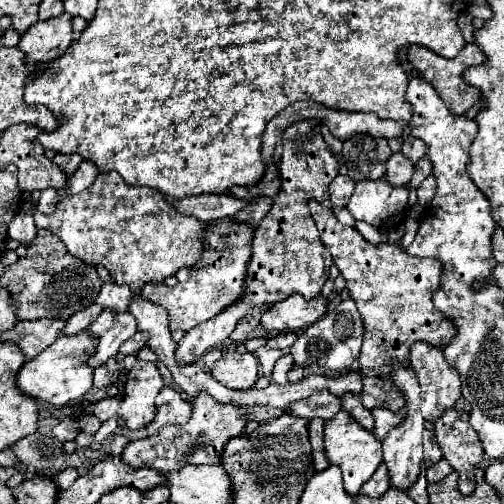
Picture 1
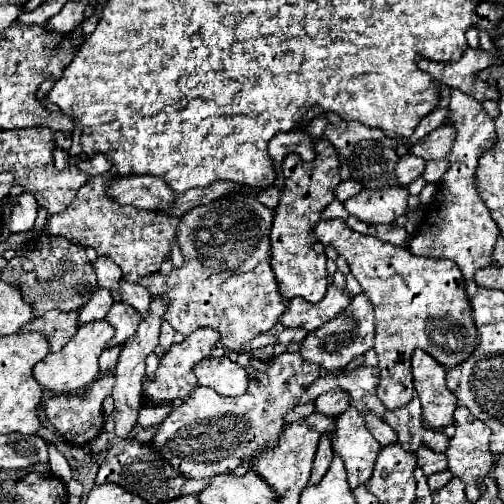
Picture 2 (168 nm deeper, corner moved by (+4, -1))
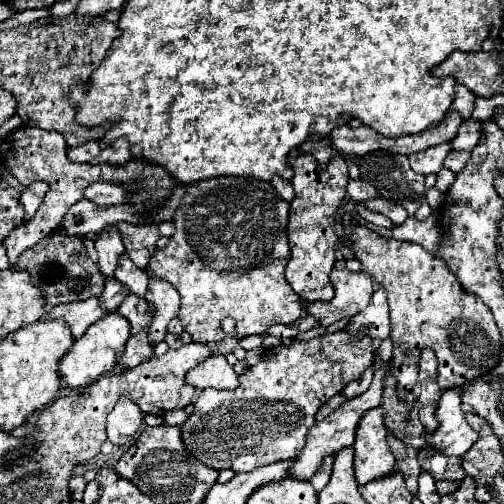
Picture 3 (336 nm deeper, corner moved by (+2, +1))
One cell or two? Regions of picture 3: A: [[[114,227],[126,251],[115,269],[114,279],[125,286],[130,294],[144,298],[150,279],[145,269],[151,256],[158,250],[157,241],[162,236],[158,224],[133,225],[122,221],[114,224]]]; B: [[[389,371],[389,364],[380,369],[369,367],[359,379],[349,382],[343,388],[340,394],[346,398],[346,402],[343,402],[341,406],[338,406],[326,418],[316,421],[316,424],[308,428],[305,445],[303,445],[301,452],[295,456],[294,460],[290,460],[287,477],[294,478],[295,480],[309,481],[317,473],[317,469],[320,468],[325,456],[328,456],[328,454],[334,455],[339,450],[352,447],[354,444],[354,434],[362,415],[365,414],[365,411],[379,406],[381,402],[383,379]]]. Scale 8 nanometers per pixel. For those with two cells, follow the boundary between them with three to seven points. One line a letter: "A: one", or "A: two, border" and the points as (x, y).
A: two, border (126, 252), (132, 263), (144, 271)
B: two, border (374, 369), (368, 387), (360, 394), (346, 399)

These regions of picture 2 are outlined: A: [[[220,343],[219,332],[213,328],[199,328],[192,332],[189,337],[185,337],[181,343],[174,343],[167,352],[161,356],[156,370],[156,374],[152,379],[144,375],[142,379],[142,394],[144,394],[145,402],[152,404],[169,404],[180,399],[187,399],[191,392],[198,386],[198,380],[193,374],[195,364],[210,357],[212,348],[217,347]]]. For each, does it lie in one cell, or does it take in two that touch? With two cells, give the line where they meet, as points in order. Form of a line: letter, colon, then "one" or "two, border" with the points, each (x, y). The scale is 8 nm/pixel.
A: one

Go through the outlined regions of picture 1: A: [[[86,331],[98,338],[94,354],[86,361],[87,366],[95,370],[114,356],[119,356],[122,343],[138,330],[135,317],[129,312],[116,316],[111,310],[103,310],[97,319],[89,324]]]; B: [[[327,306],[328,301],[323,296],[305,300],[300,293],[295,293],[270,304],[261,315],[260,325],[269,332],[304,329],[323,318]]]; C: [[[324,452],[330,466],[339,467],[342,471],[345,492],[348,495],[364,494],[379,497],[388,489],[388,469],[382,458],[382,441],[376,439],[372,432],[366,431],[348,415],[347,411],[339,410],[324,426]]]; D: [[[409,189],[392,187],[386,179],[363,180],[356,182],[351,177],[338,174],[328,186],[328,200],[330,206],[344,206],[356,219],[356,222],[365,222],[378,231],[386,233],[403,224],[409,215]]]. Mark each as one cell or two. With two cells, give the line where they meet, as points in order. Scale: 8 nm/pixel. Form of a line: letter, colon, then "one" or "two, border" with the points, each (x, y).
A: one
B: one
C: two, border (382, 461), (361, 486), (359, 489), (360, 493)
D: two, border (356, 182), (347, 202), (343, 205)

